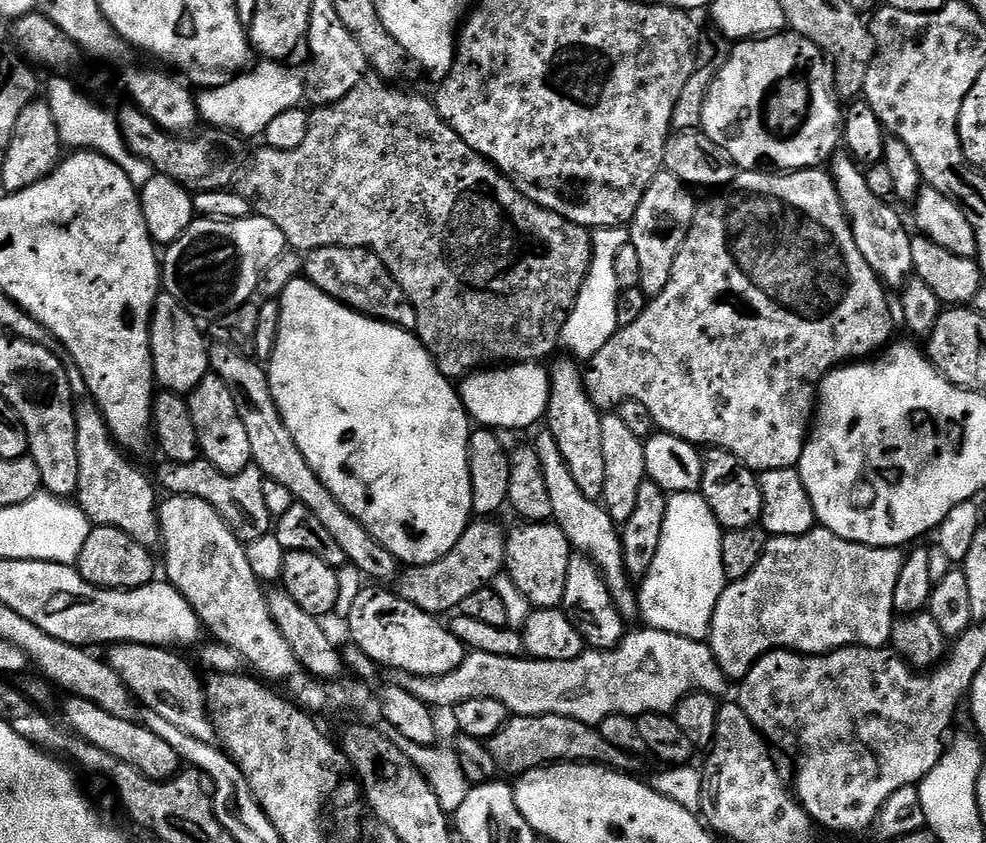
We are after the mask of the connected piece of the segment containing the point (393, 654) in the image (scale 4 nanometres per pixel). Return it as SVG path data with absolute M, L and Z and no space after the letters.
M364 586L358 598L354 598L354 606L350 606L350 614L346 617L348 632L352 635L351 643L361 648L381 669L409 672L407 675L412 678L445 676L458 670L466 649L462 642L458 642L451 627L444 625L443 628L437 617L420 612L418 606L406 602L395 591L388 589L387 592L384 588L387 587Z

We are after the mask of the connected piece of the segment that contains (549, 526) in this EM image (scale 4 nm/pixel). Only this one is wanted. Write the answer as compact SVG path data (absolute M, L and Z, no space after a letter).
M520 522L517 525L517 528L509 527L506 532L506 575L518 590L522 590L533 609L560 608L566 594L566 570L570 570L574 555L572 543L551 522Z

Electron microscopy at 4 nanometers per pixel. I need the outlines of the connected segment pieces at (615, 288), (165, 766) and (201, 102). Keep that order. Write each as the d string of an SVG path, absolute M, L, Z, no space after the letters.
M627 227L598 228L592 232L592 265L560 335L560 344L568 347L565 349L581 362L587 362L594 354L598 354L598 350L610 342L617 330L616 303L622 289L618 286L618 278L614 278L614 258L618 258L618 250L622 250L622 246L629 243L629 240Z
M69 695L67 699L68 701L64 704L65 721L63 720L63 723L80 739L90 742L94 746L98 746L98 750L106 750L106 754L126 762L147 780L161 782L171 780L181 771L180 756L174 754L174 749L167 742L162 742L162 738L158 738L158 734L154 734L150 729L144 727L143 723L114 718L112 714L106 714L106 710L102 710L102 706L94 706L94 702L81 696Z
M265 59L264 64L260 64L256 69L245 70L229 84L223 84L221 88L210 88L201 91L195 97L198 116L201 121L209 120L211 127L216 130L225 132L235 132L237 136L251 138L251 136L259 137L265 130L266 126L270 126L270 122L274 122L274 118L278 118L278 114L282 114L291 108L301 107L302 101L306 96L306 80L299 76L292 68L287 68L289 65L284 62Z

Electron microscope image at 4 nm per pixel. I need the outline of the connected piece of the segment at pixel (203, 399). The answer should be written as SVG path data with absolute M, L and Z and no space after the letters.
M209 374L202 378L202 382L198 382L194 391L187 393L186 399L190 406L190 418L194 418L194 430L198 430L201 457L227 476L242 474L242 470L253 467L250 438L238 414L240 407L236 405L230 386L226 386L222 378Z

